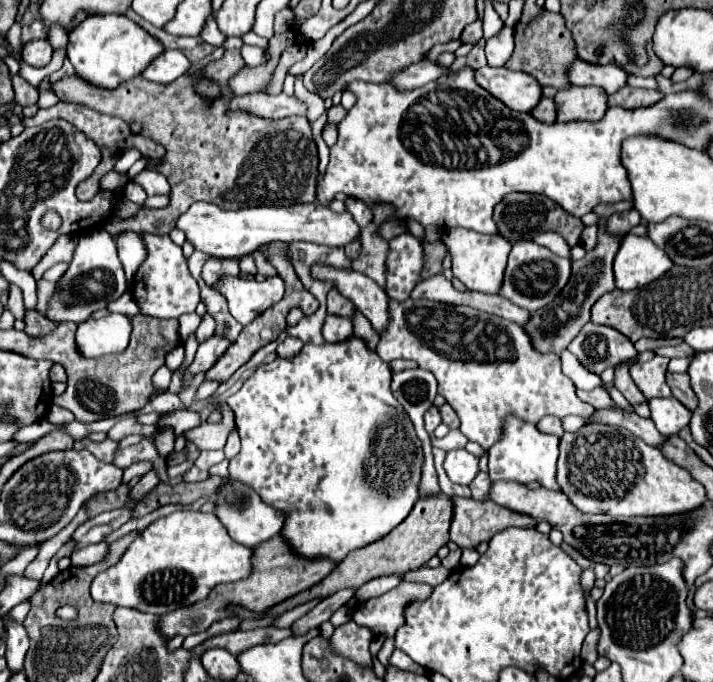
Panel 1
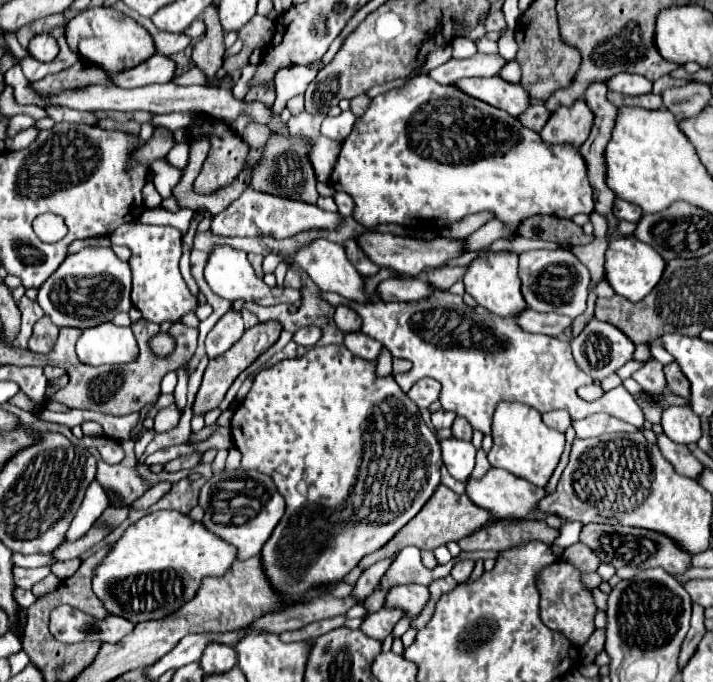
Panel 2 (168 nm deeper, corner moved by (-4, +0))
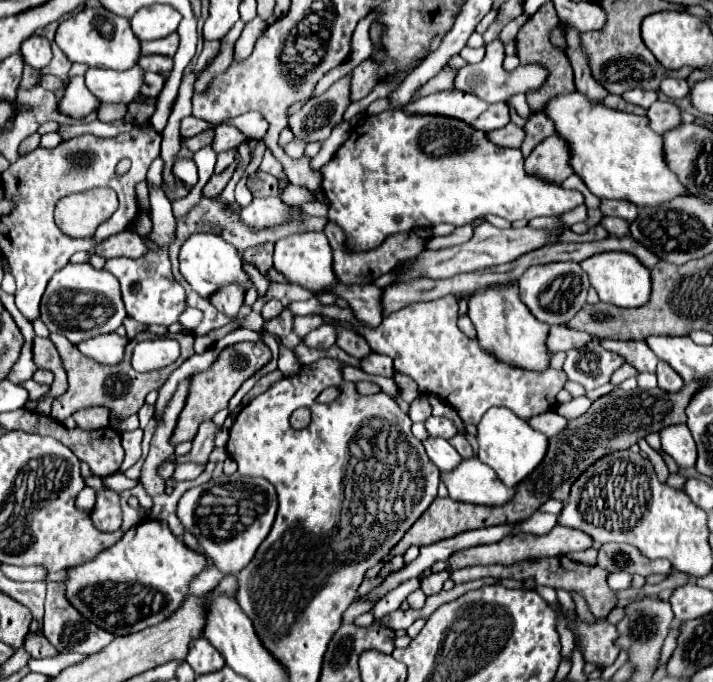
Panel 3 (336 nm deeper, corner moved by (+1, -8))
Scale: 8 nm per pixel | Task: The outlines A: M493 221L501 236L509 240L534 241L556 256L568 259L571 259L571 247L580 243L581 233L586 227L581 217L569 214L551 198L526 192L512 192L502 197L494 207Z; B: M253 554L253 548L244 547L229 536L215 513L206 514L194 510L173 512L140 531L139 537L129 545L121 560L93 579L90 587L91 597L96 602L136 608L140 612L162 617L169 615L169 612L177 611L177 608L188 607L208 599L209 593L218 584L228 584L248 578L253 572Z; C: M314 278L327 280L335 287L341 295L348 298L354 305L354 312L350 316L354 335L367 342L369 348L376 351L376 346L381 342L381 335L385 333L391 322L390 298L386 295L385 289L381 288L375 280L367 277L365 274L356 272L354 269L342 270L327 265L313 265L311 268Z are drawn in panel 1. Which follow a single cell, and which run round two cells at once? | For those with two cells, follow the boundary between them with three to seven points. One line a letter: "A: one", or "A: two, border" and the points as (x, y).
A: two, border (533, 240), (542, 231), (556, 231), (570, 247)
B: one
C: two, border (354, 309), (358, 309), (362, 313), (370, 326), (380, 336)

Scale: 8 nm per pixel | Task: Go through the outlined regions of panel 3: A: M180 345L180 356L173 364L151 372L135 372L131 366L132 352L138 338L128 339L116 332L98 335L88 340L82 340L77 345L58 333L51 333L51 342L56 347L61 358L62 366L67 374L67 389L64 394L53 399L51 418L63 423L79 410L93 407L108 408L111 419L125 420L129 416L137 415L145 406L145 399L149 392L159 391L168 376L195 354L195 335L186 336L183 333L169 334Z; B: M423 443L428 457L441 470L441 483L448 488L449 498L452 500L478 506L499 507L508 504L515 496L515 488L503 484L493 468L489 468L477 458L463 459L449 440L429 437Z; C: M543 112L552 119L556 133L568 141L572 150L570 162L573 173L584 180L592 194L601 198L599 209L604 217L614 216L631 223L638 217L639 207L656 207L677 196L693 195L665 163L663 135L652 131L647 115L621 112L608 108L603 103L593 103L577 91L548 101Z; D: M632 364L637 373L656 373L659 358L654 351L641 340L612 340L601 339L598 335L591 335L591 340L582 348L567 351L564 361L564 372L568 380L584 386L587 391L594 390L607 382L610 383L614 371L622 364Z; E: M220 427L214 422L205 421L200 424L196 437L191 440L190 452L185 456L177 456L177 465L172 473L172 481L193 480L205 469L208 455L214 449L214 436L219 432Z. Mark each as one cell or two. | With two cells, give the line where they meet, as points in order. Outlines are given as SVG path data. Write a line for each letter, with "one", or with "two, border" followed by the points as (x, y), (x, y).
A: two, border (129, 339), (123, 358), (117, 364), (98, 363), (83, 355), (77, 349), (77, 345)
B: two, border (463, 459), (450, 471), (441, 473)
C: two, border (601, 199), (625, 199), (638, 207)
D: two, border (602, 340), (600, 342), (607, 349), (614, 351), (625, 362)
E: two, border (177, 463), (193, 460), (204, 465)

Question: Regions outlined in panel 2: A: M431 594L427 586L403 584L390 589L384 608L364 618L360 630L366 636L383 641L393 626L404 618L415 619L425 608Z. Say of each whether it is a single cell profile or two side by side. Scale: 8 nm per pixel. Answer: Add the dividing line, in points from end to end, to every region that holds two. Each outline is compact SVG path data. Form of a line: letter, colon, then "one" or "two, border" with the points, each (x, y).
A: two, border (384, 607), (399, 607), (403, 610), (406, 617)

